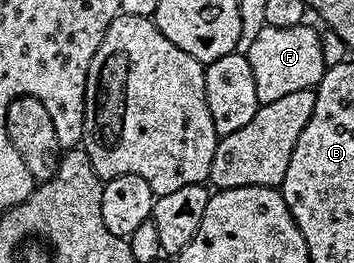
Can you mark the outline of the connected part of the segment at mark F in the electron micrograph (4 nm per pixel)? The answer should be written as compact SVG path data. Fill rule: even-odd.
M305 22L296 24L292 28L262 25L262 29L254 36L249 48L247 47L245 53L248 61L251 62L252 74L255 76L256 98L260 105L275 102L276 99L283 98L292 91L314 89L322 80L327 67L327 59L325 60L323 46L316 30L307 25L308 23Z

